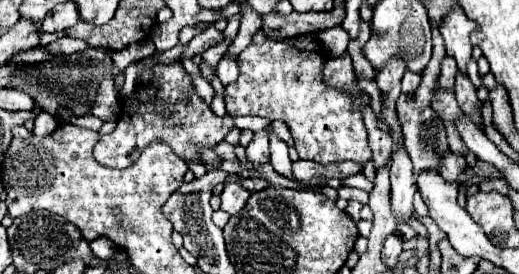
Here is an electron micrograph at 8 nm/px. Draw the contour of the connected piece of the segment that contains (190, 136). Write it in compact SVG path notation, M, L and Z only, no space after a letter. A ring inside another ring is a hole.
M180 62L168 66L154 66L150 82L146 86L136 86L136 90L124 98L122 114L122 128L114 128L112 134L100 136L100 142L94 148L94 158L108 168L132 166L138 160L140 152L148 146L148 142L156 138L162 138L164 142L172 144L172 148L182 160L202 162L200 148L214 150L234 128L232 116L216 116L210 106L196 94L192 80Z

